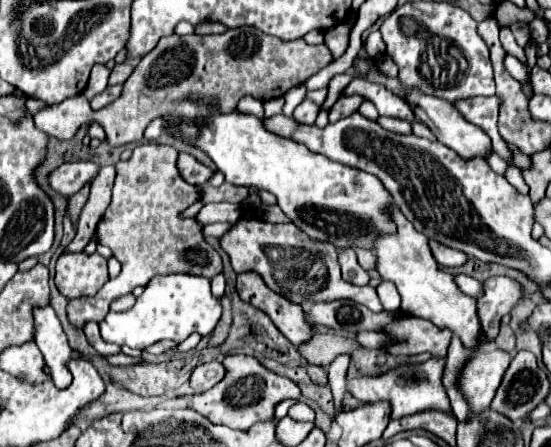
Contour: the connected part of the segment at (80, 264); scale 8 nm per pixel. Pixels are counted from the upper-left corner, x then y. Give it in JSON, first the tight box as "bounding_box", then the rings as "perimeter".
{"bounding_box":[56,254,108,298],"perimeter":[[[62,254],[56,262],[56,286],[66,298],[94,296],[108,282],[106,258],[96,254]]]}

